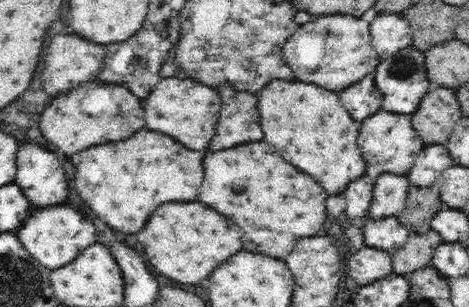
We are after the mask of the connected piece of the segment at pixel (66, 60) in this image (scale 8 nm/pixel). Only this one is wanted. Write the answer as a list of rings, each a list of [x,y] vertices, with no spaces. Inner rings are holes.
[[[56,34],[48,48],[50,50],[46,56],[42,86],[48,94],[54,94],[54,96],[60,96],[70,88],[76,88],[80,82],[96,80],[104,66],[104,52],[106,52],[104,46],[100,46],[96,42],[88,42],[78,34]]]

